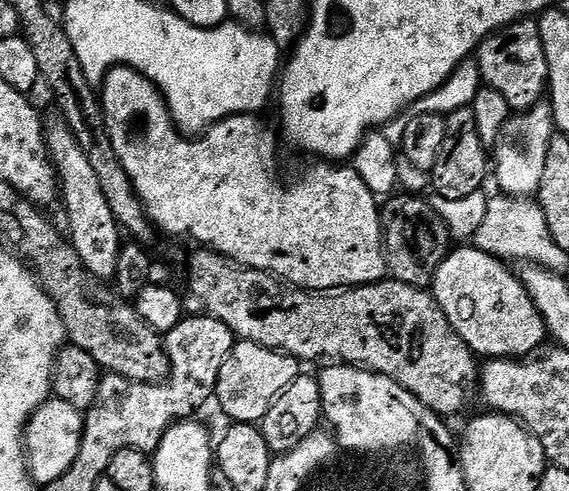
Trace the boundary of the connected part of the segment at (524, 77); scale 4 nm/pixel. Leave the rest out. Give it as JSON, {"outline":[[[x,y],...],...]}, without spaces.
{"outline":[[[539,20],[515,21],[491,33],[476,49],[474,60],[478,63],[481,82],[498,91],[510,103],[513,113],[524,113],[545,100],[548,91],[548,64],[542,43]]]}

